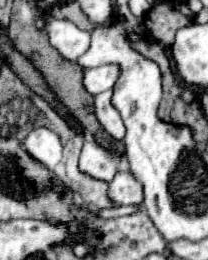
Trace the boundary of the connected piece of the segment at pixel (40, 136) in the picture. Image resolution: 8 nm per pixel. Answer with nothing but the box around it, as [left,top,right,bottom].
[23,126,63,168]

